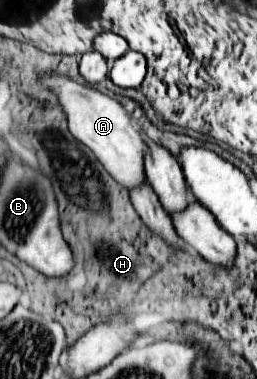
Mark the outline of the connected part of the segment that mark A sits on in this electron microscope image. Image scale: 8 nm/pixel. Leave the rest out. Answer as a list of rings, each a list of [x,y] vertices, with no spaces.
[[[48,74],[42,78],[42,82],[54,90],[58,94],[58,100],[68,116],[68,128],[70,134],[80,140],[82,144],[86,144],[96,158],[102,162],[102,166],[108,170],[108,174],[126,190],[138,188],[146,174],[144,174],[144,156],[146,156],[146,140],[144,136],[130,124],[130,116],[124,110],[124,106],[102,94],[96,88],[90,86],[82,86],[76,84],[64,76],[56,76],[56,74]]]

